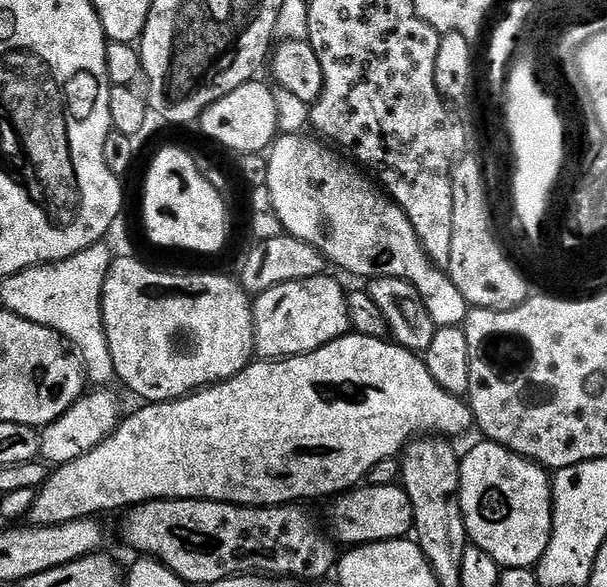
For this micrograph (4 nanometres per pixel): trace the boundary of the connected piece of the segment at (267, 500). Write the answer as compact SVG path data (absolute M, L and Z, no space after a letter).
M348 335L337 339L333 343L329 343L325 347L321 347L317 351L312 353L307 353L304 357L289 357L282 361L268 361L266 359L256 360L254 363L247 366L242 373L238 373L237 376L232 377L231 380L222 382L218 385L212 385L202 391L196 391L188 396L180 397L178 401L173 401L170 403L147 403L142 406L144 409L140 413L135 413L132 417L124 416L122 418L121 424L118 429L116 429L113 437L110 437L107 441L103 442L98 449L93 450L86 454L86 456L75 461L71 465L61 465L58 466L48 476L46 485L42 489L38 490L38 497L35 501L35 506L31 510L29 517L30 520L35 520L33 522L38 523L43 527L58 527L61 525L69 525L72 521L82 521L84 519L94 518L95 513L111 513L114 509L126 510L128 507L134 507L136 505L144 505L147 501L224 501L230 505L245 505L248 507L274 507L277 505L290 505L294 506L296 503L303 503L299 501L311 501L314 497L331 497L334 498L336 495L346 494L348 491L354 490L356 487L362 486L364 482L368 480L367 476L378 467L382 461L387 461L390 457L398 458L400 454L404 452L412 444L415 432L420 429L421 432L427 433L423 435L430 435L435 439L456 439L455 437L463 437L466 435L470 429L473 429L473 418L471 416L470 404L462 397L454 397L449 391L445 391L437 383L437 379L433 379L433 375L429 375L429 367L427 366L426 360L422 356L413 354L407 349L401 348L401 346L394 343L388 343L384 339L365 339L358 335Z

